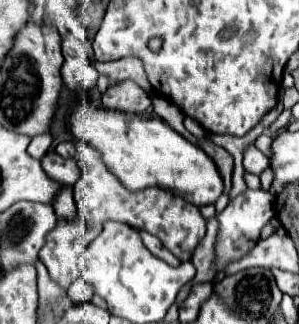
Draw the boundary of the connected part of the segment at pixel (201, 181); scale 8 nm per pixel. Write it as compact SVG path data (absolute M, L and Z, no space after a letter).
M80 93L68 115L68 129L72 135L88 147L94 147L110 173L130 191L146 187L162 187L172 193L180 193L194 205L210 205L222 195L222 177L214 161L196 145L178 135L158 115L150 119L136 117L138 113L124 113L96 105L88 93Z

